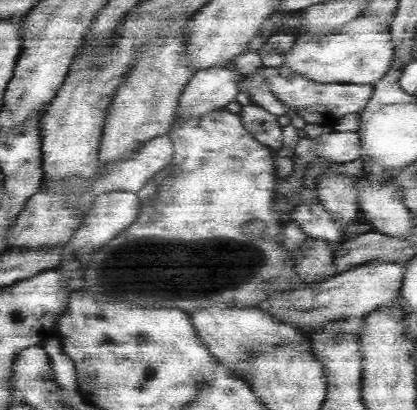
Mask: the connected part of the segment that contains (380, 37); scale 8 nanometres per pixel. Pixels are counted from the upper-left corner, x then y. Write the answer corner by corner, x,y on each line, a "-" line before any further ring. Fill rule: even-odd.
357,17
339,27
331,35
311,35
303,33
293,43
293,47
283,53
285,65
295,71
299,77
305,77
321,85
375,85
393,63
393,45
389,39
391,23
379,21
377,17

